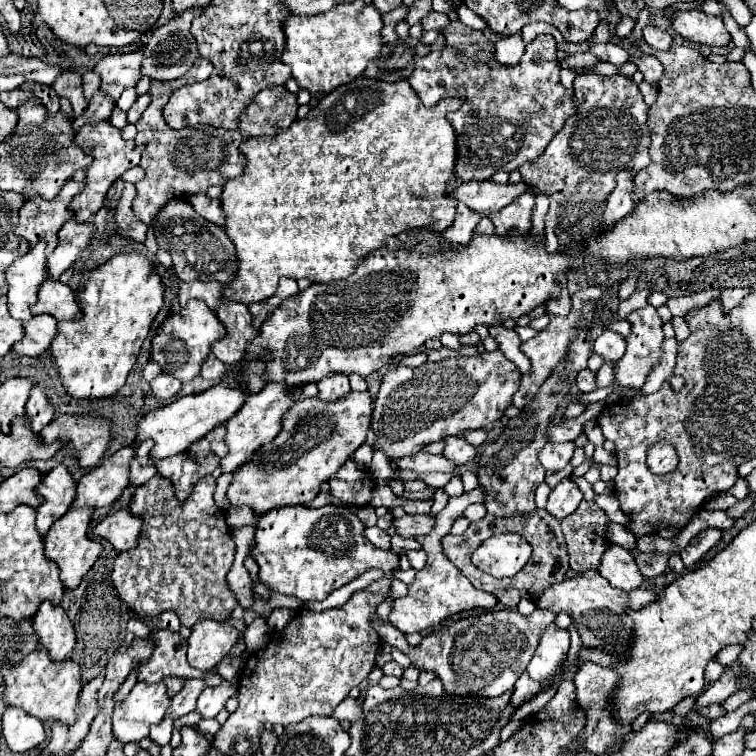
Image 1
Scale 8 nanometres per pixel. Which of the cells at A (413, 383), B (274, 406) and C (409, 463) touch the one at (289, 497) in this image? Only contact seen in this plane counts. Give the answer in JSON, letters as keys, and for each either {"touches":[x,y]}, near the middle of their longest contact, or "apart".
{"A":{"touches":[371,414]},"B":{"touches":[271,441]},"C":"apart"}

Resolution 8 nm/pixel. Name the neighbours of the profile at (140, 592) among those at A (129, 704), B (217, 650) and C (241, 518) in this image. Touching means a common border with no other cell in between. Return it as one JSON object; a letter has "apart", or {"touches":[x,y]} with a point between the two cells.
{"A":"apart","B":{"touches":[208,618]},"C":{"touches":[226,521]}}

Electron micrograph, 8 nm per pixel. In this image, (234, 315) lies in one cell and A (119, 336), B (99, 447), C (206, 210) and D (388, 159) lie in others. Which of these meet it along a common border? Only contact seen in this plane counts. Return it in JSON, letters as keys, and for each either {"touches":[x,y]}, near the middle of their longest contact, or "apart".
{"A":"apart","B":"apart","C":"apart","D":{"touches":[236,301]}}

